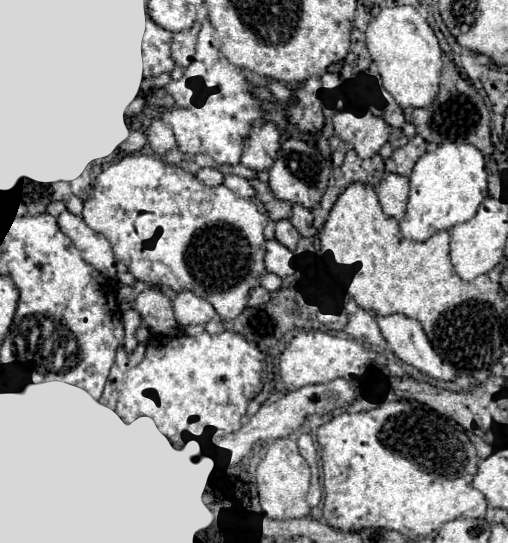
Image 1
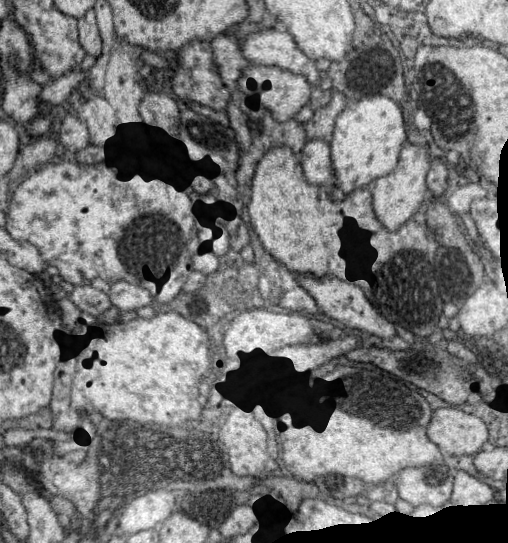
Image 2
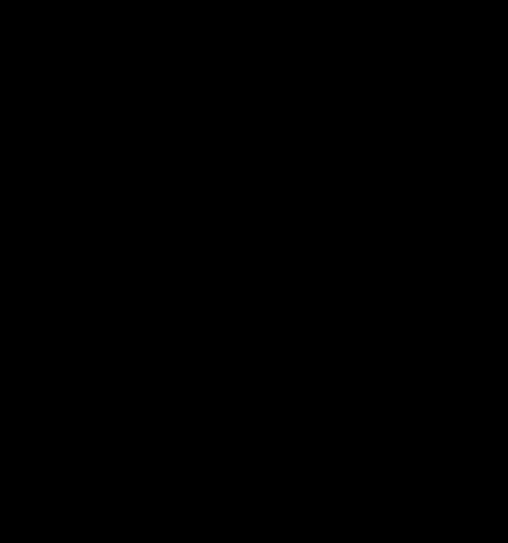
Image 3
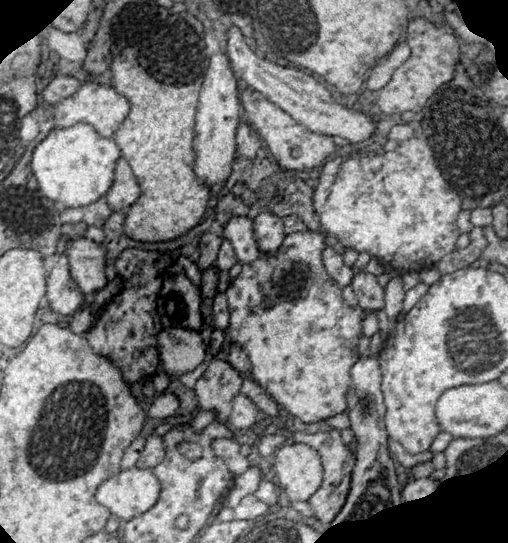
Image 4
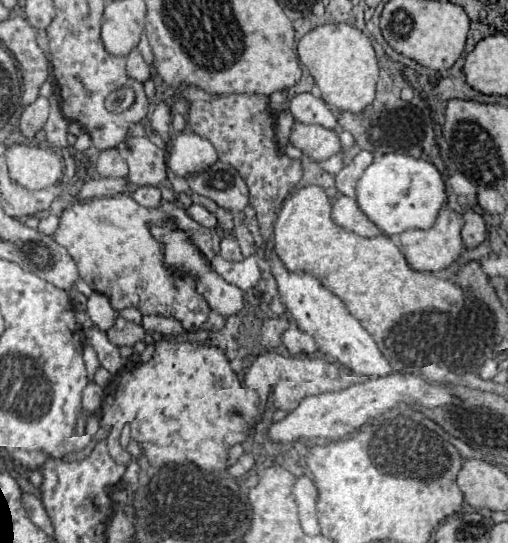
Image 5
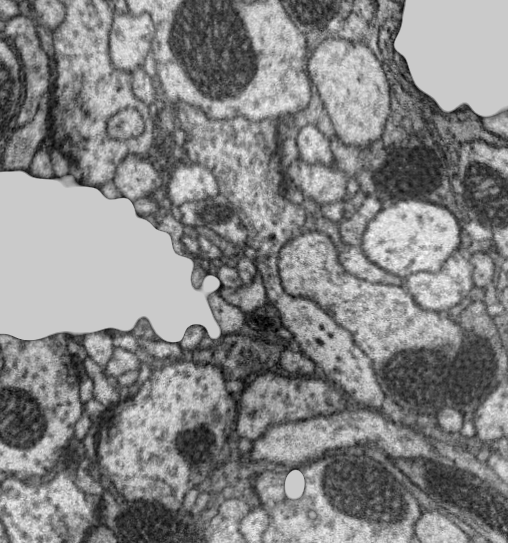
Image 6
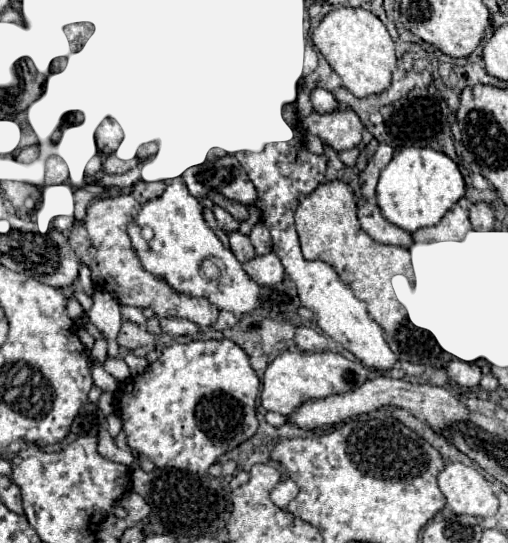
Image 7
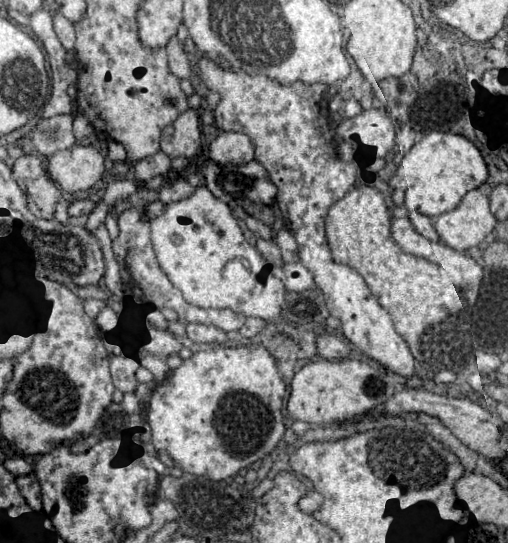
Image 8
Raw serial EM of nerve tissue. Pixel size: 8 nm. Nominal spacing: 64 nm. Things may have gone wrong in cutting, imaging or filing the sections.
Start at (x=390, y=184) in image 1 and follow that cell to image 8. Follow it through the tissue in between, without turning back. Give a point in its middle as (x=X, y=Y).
(x=404, y=234)

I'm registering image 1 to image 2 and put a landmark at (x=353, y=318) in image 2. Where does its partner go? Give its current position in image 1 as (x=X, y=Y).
(x=408, y=351)

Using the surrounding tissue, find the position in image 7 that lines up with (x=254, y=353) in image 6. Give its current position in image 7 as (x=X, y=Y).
(x=272, y=333)

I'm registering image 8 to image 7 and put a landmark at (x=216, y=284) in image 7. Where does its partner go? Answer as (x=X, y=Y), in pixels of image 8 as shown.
(x=243, y=291)

